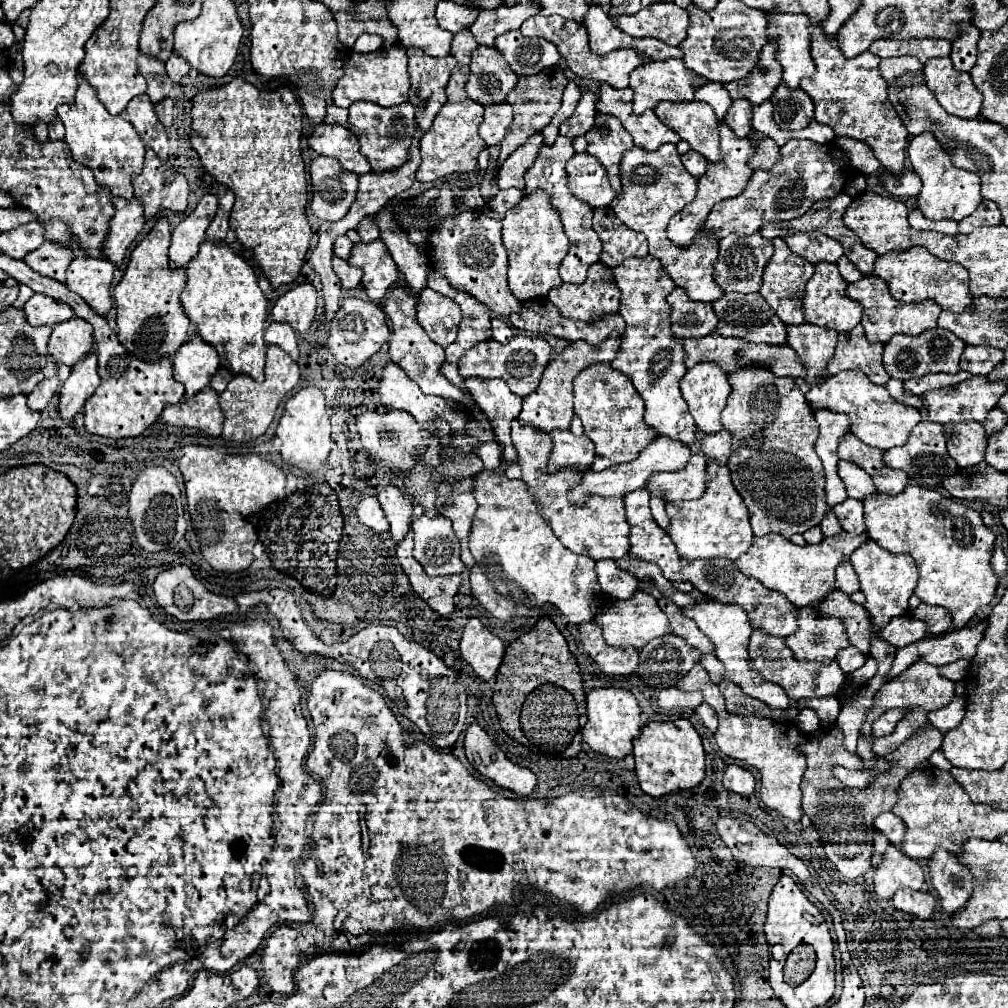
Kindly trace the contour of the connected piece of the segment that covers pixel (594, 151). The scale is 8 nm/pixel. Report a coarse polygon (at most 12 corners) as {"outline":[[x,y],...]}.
{"outline":[[599,113],[585,133],[587,153],[599,159],[615,193],[619,161],[635,147],[617,117]]}

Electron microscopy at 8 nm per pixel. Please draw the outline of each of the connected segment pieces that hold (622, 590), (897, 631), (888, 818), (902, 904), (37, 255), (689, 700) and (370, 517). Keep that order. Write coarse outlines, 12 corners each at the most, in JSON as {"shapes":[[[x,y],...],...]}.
{"shapes":[[[611,559],[595,563],[601,589],[627,599],[637,579]],[[893,617],[879,639],[905,647],[927,637],[927,623]],[[891,811],[873,823],[893,845],[901,845],[904,822]],[[899,889],[893,907],[929,919],[935,897],[929,891]],[[45,241],[23,261],[33,271],[65,283],[73,249]],[[677,687],[659,691],[663,709],[695,709],[703,701],[699,691],[681,691]],[[375,497],[365,501],[365,525],[389,529],[383,509]]]}

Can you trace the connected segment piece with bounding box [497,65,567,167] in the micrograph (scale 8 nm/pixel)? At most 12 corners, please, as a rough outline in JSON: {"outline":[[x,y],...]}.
{"outline":[[559,65],[519,77],[507,97],[513,125],[497,167],[561,107]]}

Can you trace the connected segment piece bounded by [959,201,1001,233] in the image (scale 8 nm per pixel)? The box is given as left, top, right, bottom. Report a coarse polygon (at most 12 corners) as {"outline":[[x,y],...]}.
{"outline":[[981,201],[971,217],[959,221],[959,233],[999,225],[999,207]]}

